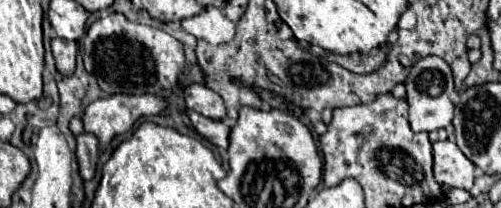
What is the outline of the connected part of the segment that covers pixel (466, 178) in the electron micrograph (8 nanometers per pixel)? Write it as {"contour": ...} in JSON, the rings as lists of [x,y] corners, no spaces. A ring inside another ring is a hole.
{"contour":[[[450,142],[434,144],[434,180],[448,188],[470,190],[476,178],[476,166],[460,152],[460,148]]]}

